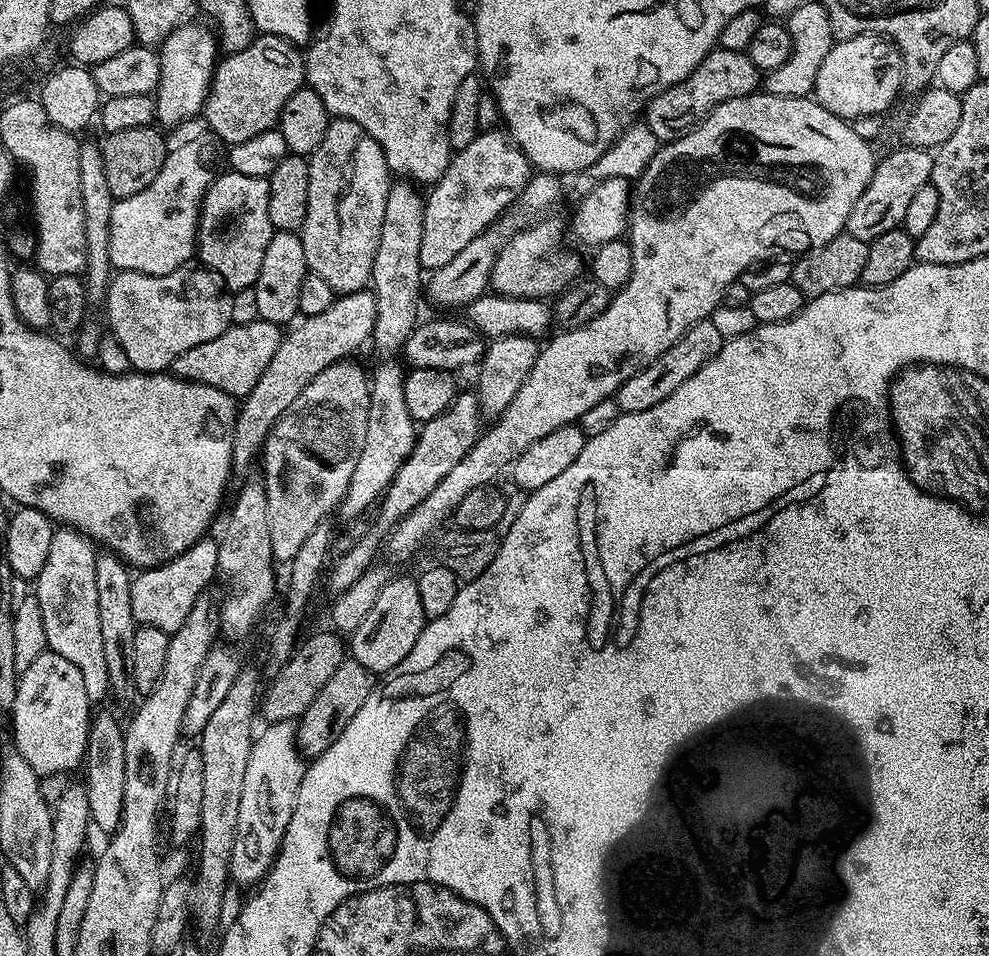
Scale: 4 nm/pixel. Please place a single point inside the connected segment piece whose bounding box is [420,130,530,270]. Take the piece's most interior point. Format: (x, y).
(482, 181)

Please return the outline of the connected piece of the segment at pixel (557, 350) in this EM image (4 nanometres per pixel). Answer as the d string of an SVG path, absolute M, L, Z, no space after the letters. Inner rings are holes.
M753 94L734 98L730 102L722 102L722 106L715 108L701 124L691 128L685 136L665 143L654 154L650 166L646 166L643 174L634 181L634 187L630 192L630 223L626 239L634 254L634 270L630 274L628 285L613 295L612 303L608 305L606 310L602 310L602 314L598 314L598 318L594 318L594 322L581 328L557 331L557 336L553 335L547 341L549 344L545 343L541 347L526 382L522 382L518 394L514 394L514 402L510 402L510 406L506 406L506 410L500 417L491 421L492 429L489 432L488 429L481 431L476 444L470 446L470 450L460 459L458 466L454 466L454 470L450 470L450 474L446 474L446 478L442 478L442 482L438 482L438 486L434 486L434 494L426 494L426 499L418 506L414 506L414 510L410 510L410 514L406 514L406 518L402 518L402 522L398 522L395 528L388 533L386 552L388 548L389 554L396 560L410 559L428 539L429 543L441 531L444 526L442 524L447 518L449 521L449 518L456 511L458 502L462 502L462 498L466 498L466 494L470 494L470 490L489 487L495 481L492 479L503 468L505 471L512 465L527 448L534 446L534 442L538 442L538 438L546 438L546 434L550 434L550 430L558 430L558 426L577 423L580 416L586 414L586 410L590 410L590 406L598 406L598 402L615 397L616 391L624 385L626 378L630 378L635 372L642 370L650 362L654 362L654 358L658 358L666 350L670 350L670 346L674 346L674 342L678 342L678 338L682 338L682 334L686 334L686 330L690 330L698 322L709 319L714 309L720 307L726 286L739 280L746 270L746 266L759 264L761 260L769 259L775 253L772 252L775 248L781 248L784 252L792 252L791 254L803 254L809 252L811 248L817 248L830 242L830 238L839 236L847 229L850 210L854 210L854 202L858 202L858 198L862 198L862 194L876 169L878 156L877 153L872 153L872 148L873 145L869 141L858 138L858 134L852 129L849 121L842 119L841 116L830 114L830 110L826 110L816 99L808 96L770 96L767 94Z

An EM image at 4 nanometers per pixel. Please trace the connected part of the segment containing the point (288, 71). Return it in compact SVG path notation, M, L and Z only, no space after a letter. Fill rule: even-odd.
M257 35L246 50L229 52L217 63L208 97L204 99L202 120L208 123L209 130L213 132L211 135L217 141L225 140L225 145L247 142L266 130L276 128L282 106L286 106L290 94L305 84L301 49L277 36Z

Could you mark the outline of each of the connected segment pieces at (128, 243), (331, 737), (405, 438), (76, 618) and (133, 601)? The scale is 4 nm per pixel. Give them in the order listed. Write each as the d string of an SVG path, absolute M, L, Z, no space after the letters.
M188 140L177 148L175 145L166 162L162 162L158 178L154 178L146 190L138 190L138 194L130 194L130 198L113 203L110 214L113 269L161 276L185 267L191 261L188 259L197 255L196 226L200 222L200 203L217 171L217 145L208 140Z
M345 658L338 666L338 670L330 674L326 686L318 690L318 698L314 698L314 702L310 702L310 706L306 706L306 710L298 718L296 738L303 755L315 758L330 750L330 746L338 742L338 734L342 734L342 730L350 726L350 718L354 718L354 714L362 710L362 702L370 698L373 687L373 673L368 672L366 666L362 666L357 660Z
M380 364L370 372L370 414L366 418L366 443L362 445L362 454L354 466L354 474L350 474L348 492L340 499L338 509L342 519L352 520L348 522L356 522L363 512L371 513L377 507L394 474L398 474L402 462L406 462L410 450L414 450L416 445L418 424L412 419L410 410L406 410L406 372L397 364Z
M60 528L56 531L53 531L49 557L46 558L46 564L42 566L42 573L36 577L34 581L34 595L36 597L37 602L39 603L40 610L42 610L42 621L44 623L44 632L46 634L47 640L47 649L54 653L61 654L62 658L66 658L68 662L72 662L74 666L78 667L78 670L82 673L82 682L85 683L86 689L86 698L88 700L89 705L92 706L100 706L96 704L102 703L104 700L107 701L108 693L110 690L109 686L109 674L106 671L106 658L103 653L103 641L102 641L102 630L100 623L98 622L98 596L97 590L95 589L95 573L94 566L96 565L97 553L93 543L89 538L84 536L83 533L76 531L76 529L69 528Z
M205 538L197 544L187 545L177 551L167 562L155 568L137 571L130 586L130 607L134 612L137 625L154 626L154 630L173 633L190 618L190 610L205 595L211 580L217 579L218 543L215 539Z

